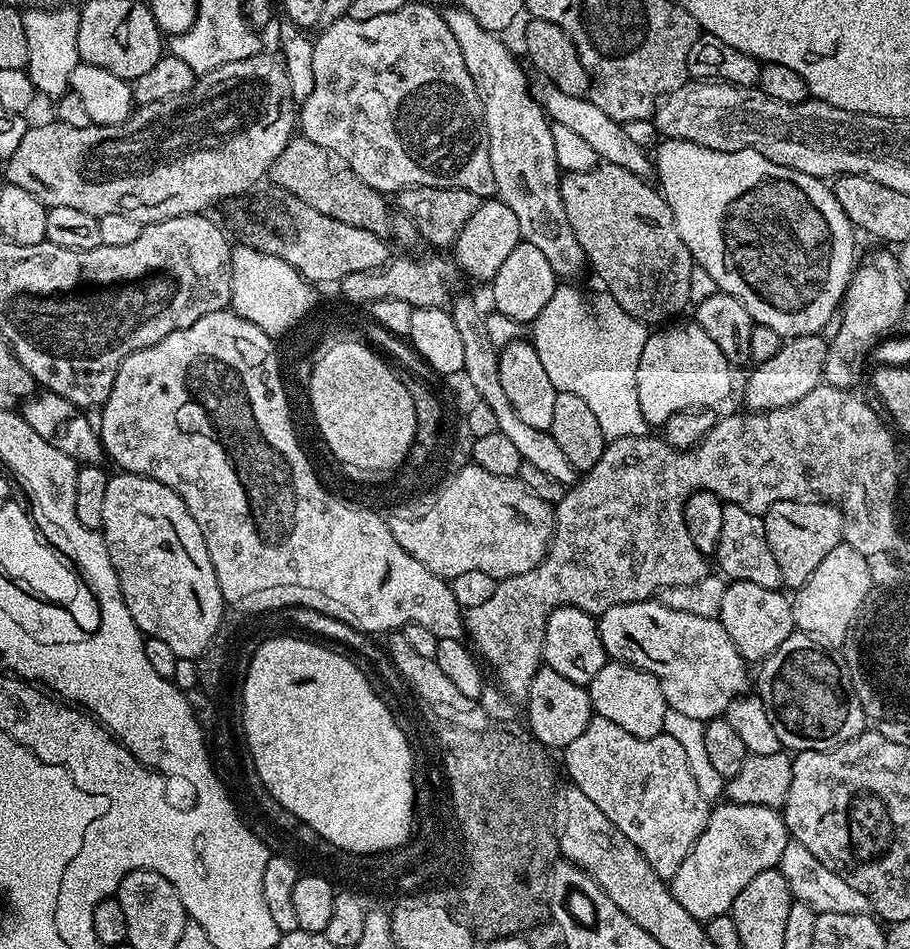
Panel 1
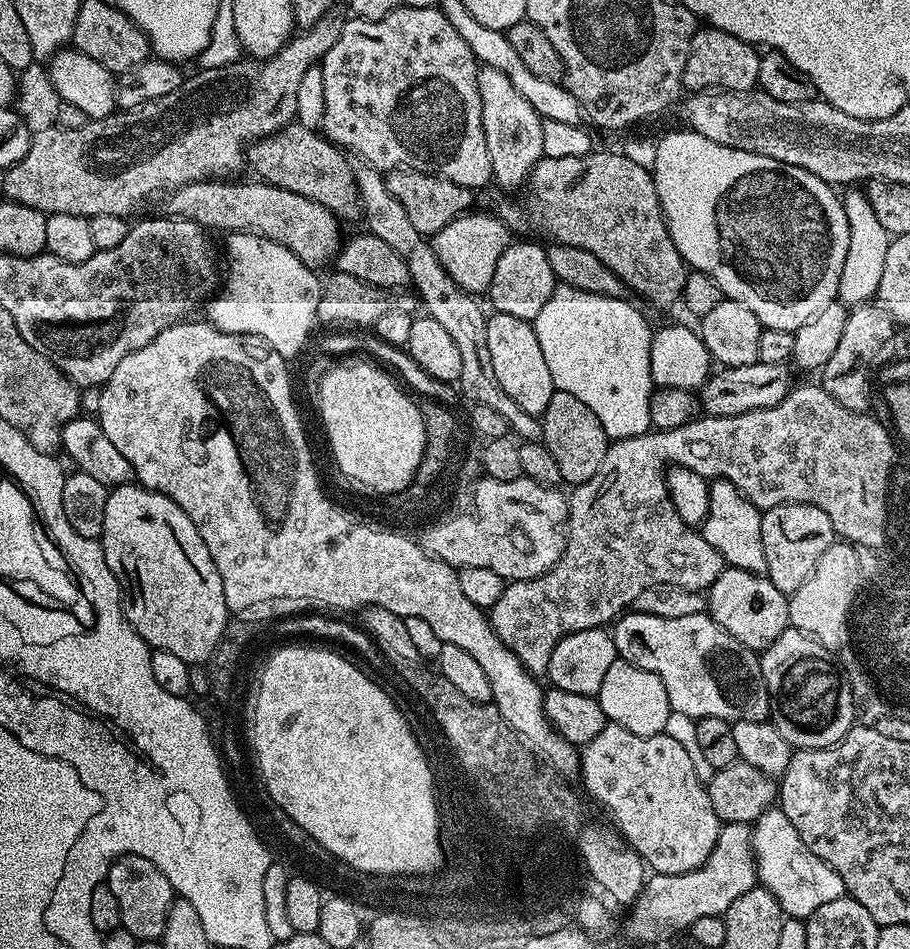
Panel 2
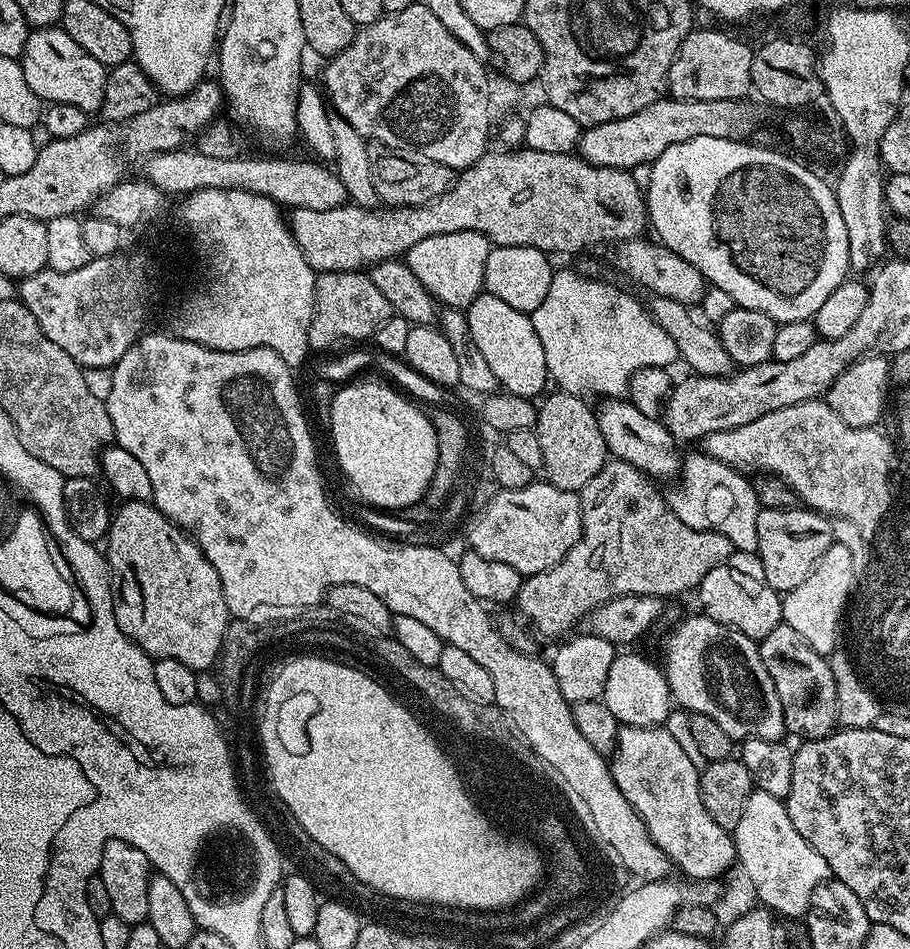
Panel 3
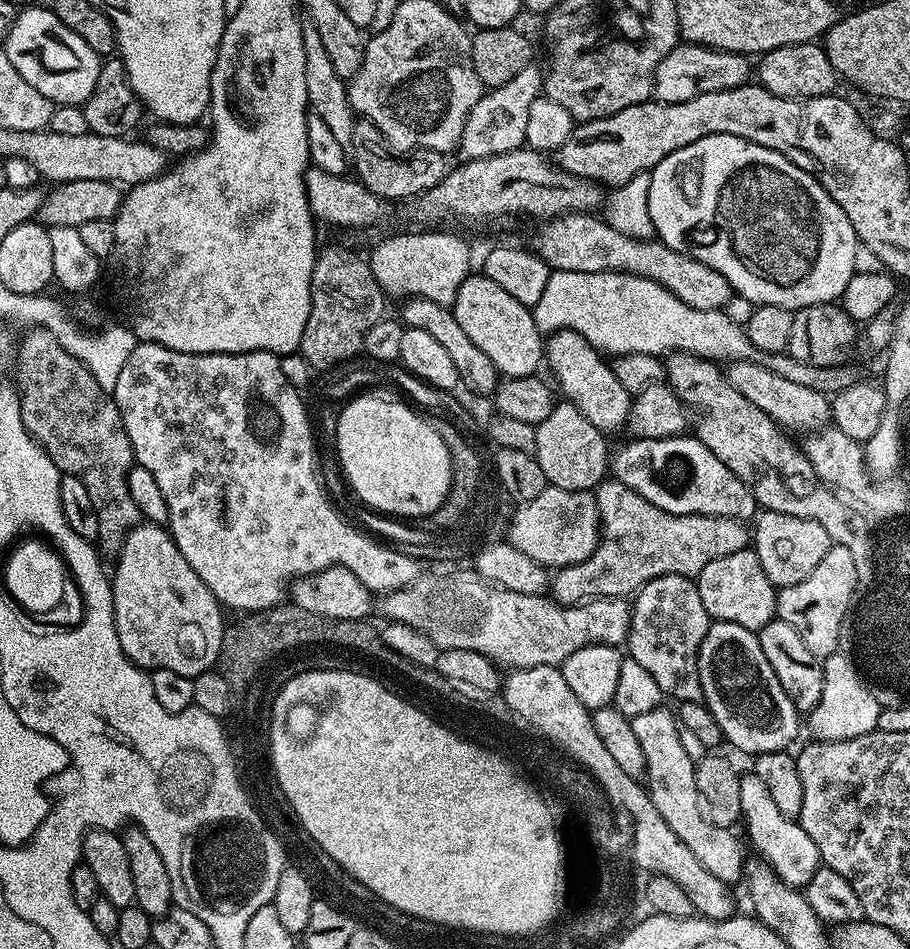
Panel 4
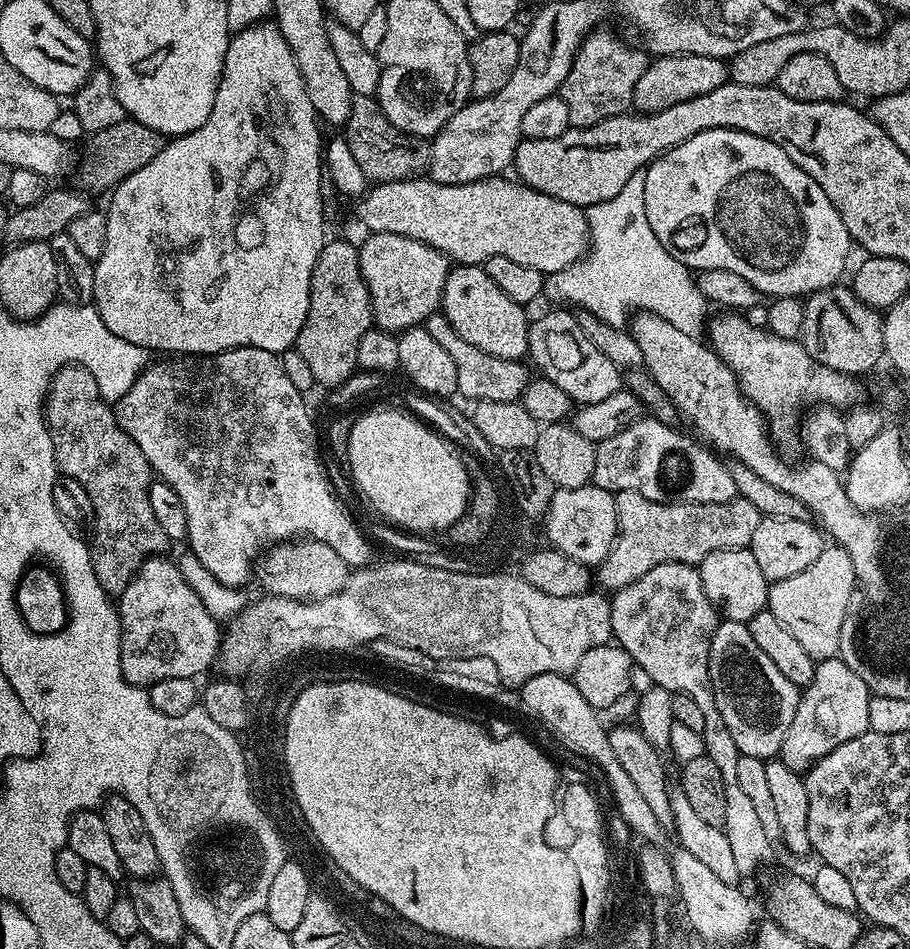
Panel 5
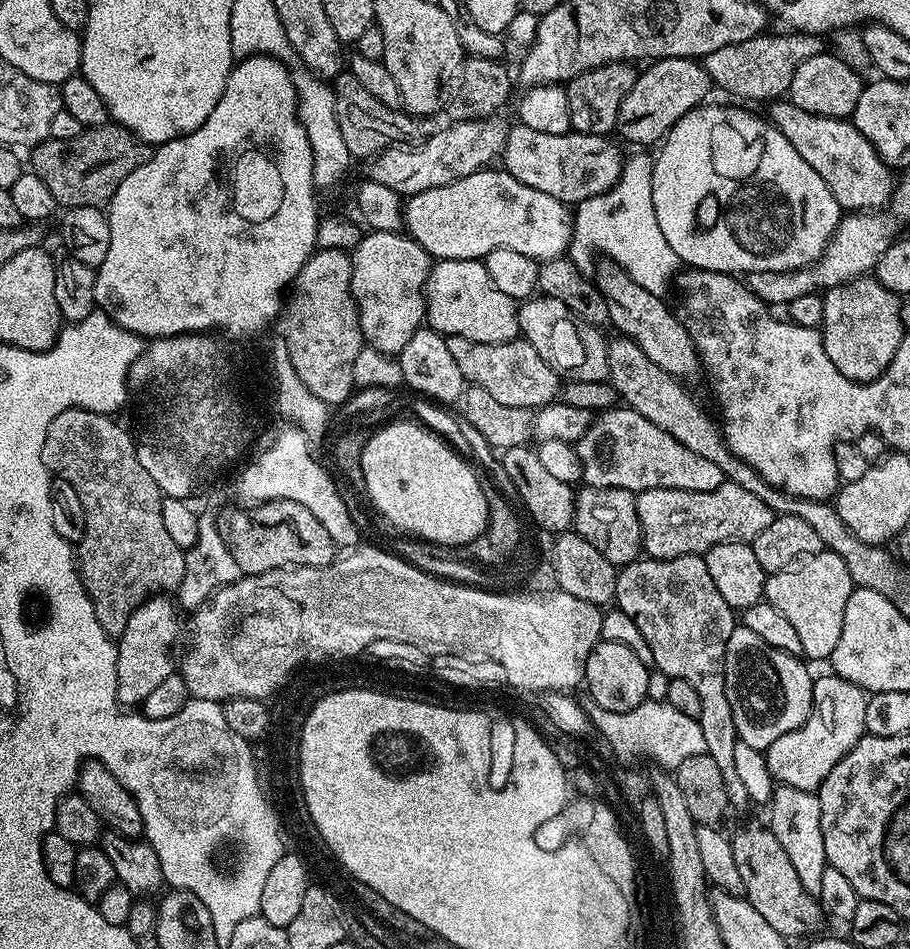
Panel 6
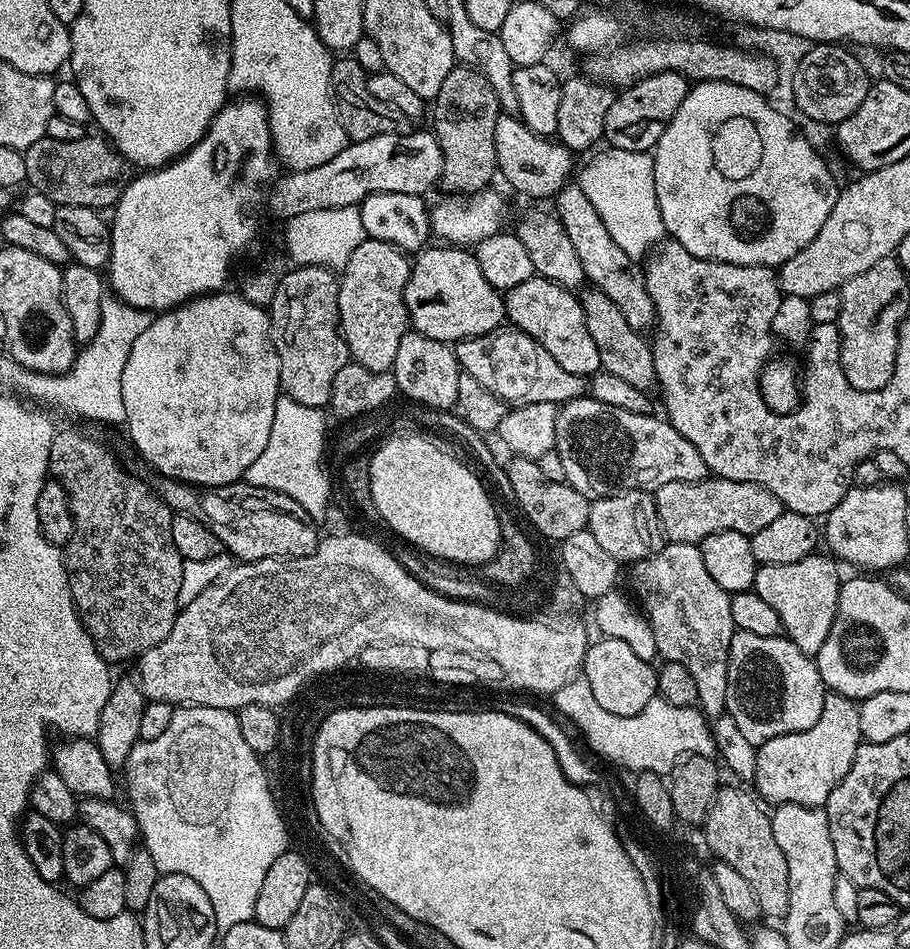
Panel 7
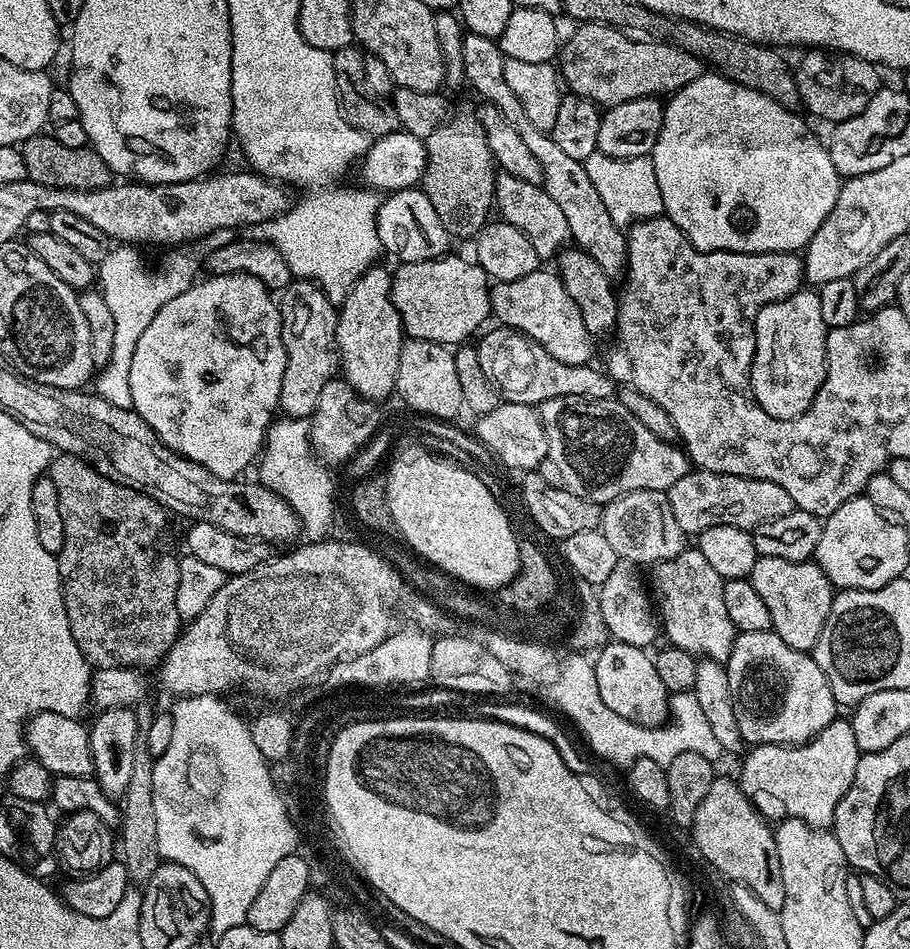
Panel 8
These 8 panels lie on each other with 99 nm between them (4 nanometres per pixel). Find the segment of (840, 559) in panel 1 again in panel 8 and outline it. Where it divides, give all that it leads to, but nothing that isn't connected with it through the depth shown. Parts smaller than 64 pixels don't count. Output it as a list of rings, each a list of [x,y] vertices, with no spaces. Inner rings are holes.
[[[757,555],[750,579],[762,602],[766,602],[766,610],[770,610],[771,631],[776,632],[786,646],[811,653],[822,633],[822,626],[826,625],[834,595],[832,583],[823,570],[807,560],[790,562],[786,558]]]

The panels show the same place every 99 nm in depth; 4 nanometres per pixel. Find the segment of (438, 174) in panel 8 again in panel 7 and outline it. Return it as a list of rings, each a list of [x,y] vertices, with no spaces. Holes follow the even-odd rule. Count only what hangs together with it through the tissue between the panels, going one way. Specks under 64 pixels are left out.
[[[454,67],[442,81],[442,90],[438,90],[438,94],[434,98],[434,103],[430,108],[430,116],[431,112],[432,125],[430,128],[437,142],[440,143],[444,159],[439,187],[445,188],[443,191],[448,194],[471,194],[487,189],[491,185],[488,183],[491,182],[492,175],[495,177],[498,172],[496,151],[494,150],[494,126],[502,115],[498,94],[494,94],[494,86],[490,86],[490,82],[486,82],[486,78],[482,78],[482,74],[477,72],[475,68]]]

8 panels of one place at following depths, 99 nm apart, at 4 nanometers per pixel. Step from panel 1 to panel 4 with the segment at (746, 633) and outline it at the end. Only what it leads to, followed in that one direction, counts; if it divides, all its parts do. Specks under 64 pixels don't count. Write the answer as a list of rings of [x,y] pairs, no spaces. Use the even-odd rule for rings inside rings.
[[[751,547],[714,558],[703,566],[694,579],[698,586],[698,595],[702,598],[702,606],[706,606],[706,614],[713,621],[734,622],[746,630],[759,633],[761,628],[777,619],[778,589],[772,585],[770,578],[766,578],[766,570],[762,570],[762,562],[758,562]]]

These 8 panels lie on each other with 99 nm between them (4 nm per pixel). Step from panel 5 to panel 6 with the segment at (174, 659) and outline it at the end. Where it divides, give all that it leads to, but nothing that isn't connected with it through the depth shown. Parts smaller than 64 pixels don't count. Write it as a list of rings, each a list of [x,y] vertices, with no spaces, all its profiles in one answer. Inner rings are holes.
[[[167,595],[150,597],[145,604],[138,606],[126,622],[126,630],[118,637],[116,646],[116,702],[125,709],[132,710],[143,705],[144,700],[167,676],[177,671],[178,664],[172,661],[172,647],[180,640],[180,616],[177,605]]]

